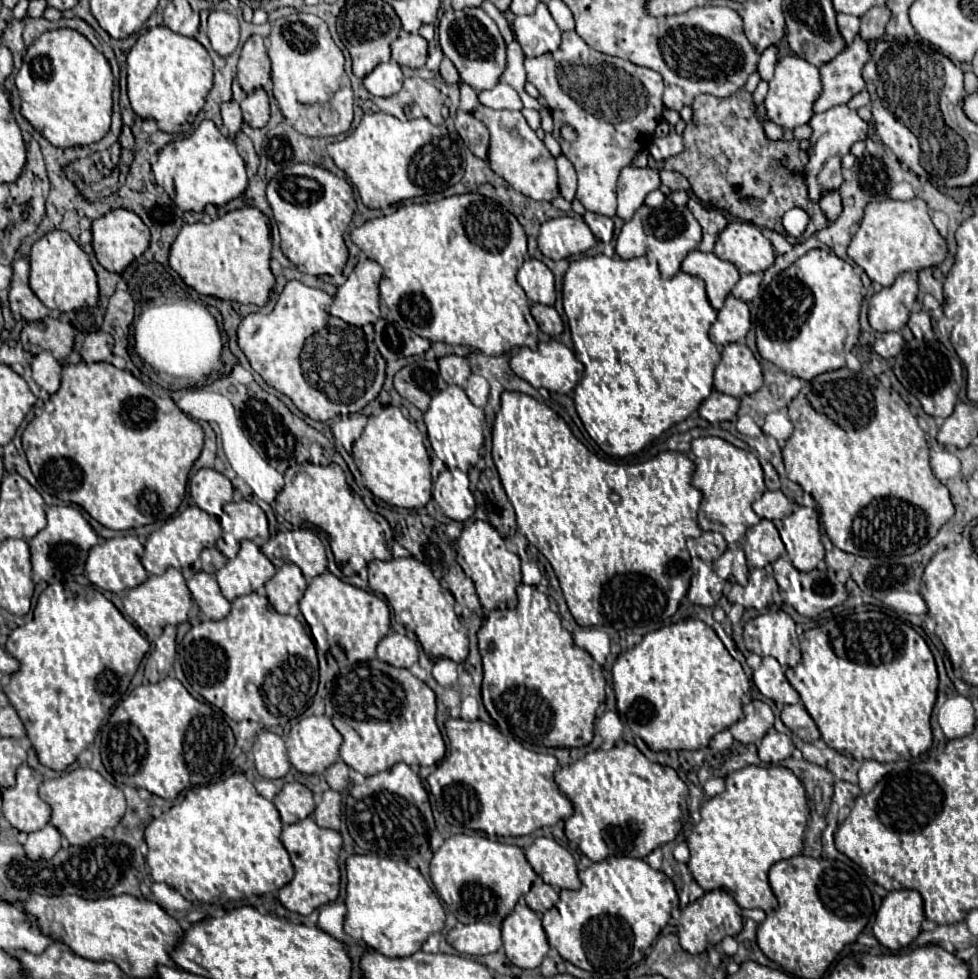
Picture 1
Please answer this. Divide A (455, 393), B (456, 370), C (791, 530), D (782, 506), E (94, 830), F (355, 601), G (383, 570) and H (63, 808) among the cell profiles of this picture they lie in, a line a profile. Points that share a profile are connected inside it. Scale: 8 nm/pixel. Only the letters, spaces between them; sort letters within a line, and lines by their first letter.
A
B
C
D
E H
F
G

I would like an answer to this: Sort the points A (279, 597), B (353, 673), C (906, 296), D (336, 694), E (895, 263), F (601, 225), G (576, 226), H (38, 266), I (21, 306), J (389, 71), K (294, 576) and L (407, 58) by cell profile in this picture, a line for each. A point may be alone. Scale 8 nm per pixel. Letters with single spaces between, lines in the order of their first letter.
A K
B D
C
E
F
G
H
I
J
L

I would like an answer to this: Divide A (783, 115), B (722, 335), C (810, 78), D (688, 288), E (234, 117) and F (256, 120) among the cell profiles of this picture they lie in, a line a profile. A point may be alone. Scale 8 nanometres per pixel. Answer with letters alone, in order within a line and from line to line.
A C
B
D
E
F

